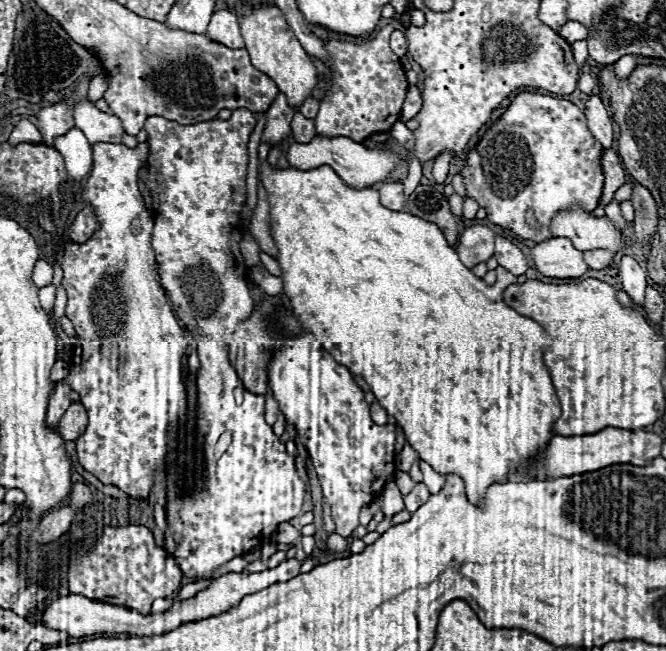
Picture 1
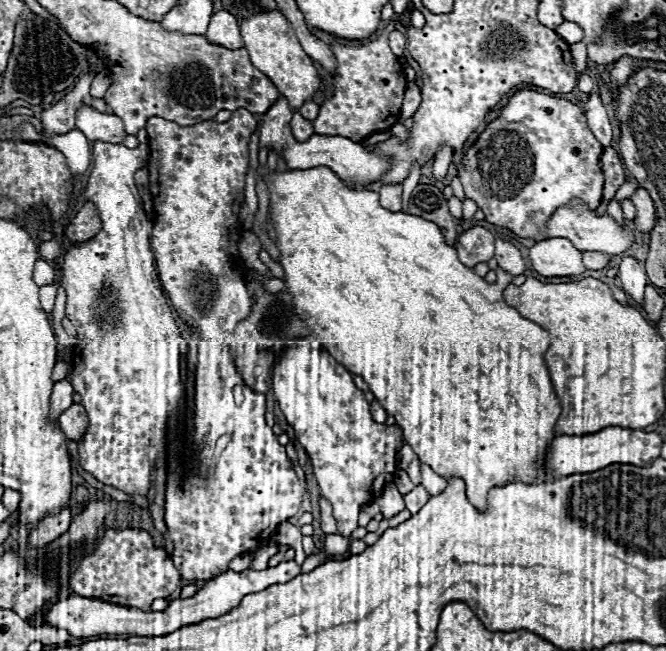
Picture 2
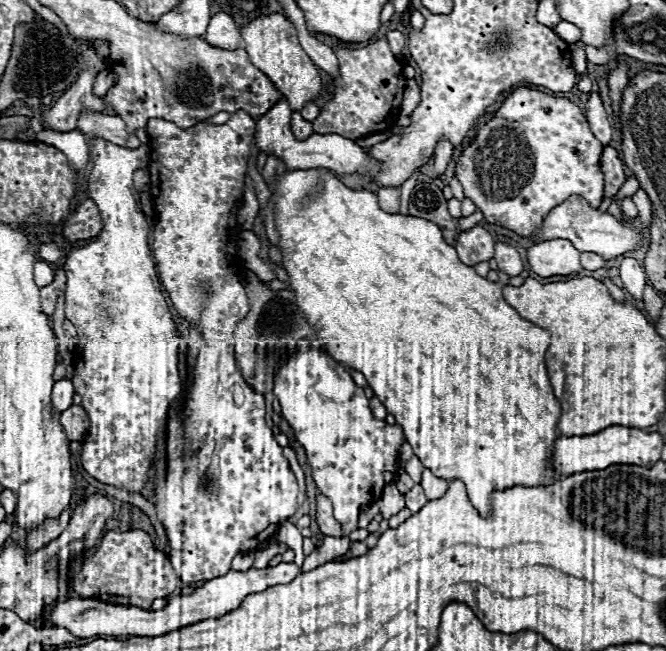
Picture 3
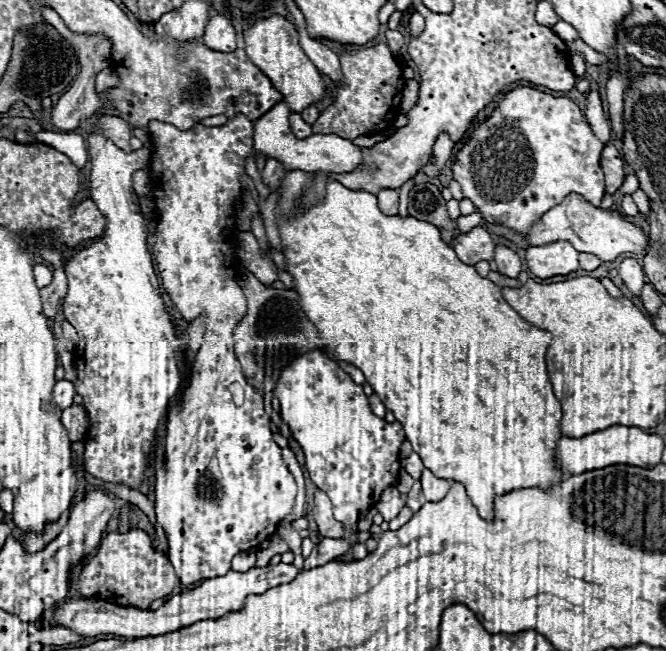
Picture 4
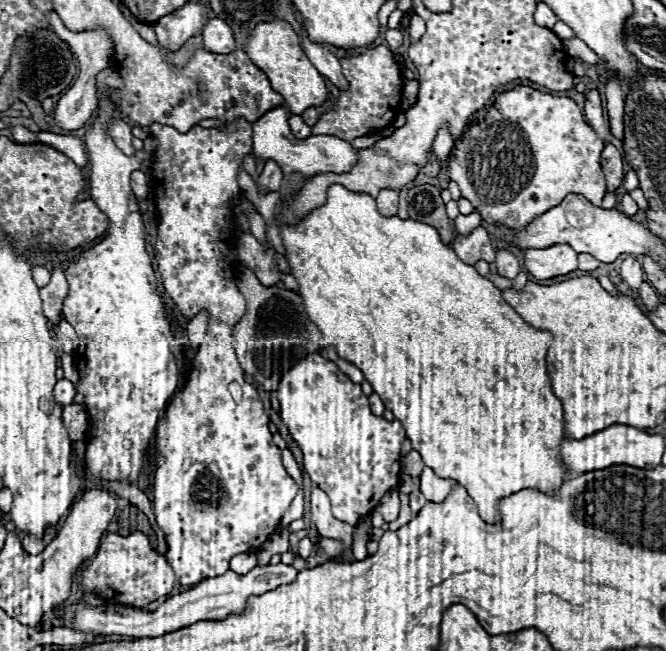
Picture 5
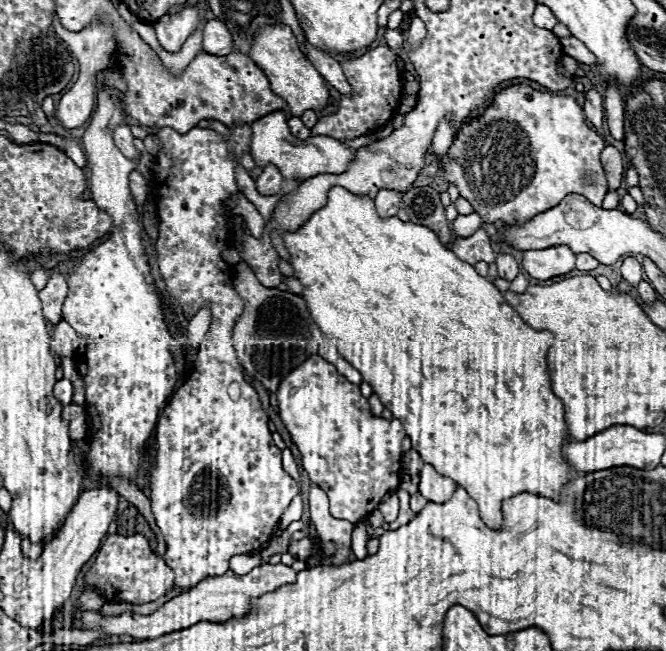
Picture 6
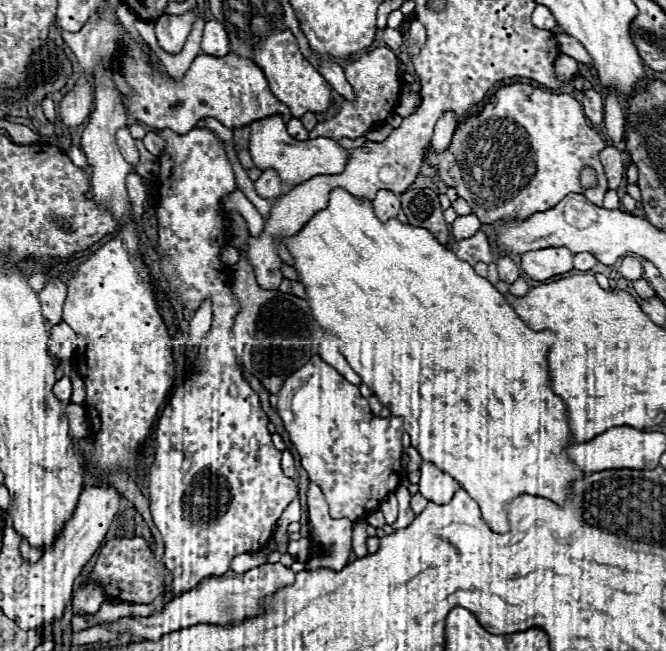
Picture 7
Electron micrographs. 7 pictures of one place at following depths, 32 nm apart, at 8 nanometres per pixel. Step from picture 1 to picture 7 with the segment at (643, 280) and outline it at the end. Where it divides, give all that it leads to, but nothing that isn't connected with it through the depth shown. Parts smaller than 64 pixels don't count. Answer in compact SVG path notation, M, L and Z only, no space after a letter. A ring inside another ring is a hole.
M626 256L622 260L622 266L620 266L620 274L626 278L626 280L638 280L642 278L642 264L636 256Z

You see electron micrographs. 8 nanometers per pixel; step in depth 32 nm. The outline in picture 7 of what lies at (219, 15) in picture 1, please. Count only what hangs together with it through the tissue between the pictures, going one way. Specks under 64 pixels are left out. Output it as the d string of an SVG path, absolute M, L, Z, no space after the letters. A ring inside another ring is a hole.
M216 20L206 22L204 34L202 34L202 52L208 56L218 56L218 58L226 56L230 52L228 34L220 22L216 22Z

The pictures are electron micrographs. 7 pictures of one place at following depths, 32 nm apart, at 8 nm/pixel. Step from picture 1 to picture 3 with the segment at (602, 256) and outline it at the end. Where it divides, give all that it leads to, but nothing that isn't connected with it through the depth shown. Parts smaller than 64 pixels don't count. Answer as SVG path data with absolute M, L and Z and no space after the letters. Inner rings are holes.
M582 252L582 256L580 256L580 264L582 264L582 268L584 270L598 270L598 268L602 268L604 266L604 258L600 258L600 256L596 256L596 254L584 254Z

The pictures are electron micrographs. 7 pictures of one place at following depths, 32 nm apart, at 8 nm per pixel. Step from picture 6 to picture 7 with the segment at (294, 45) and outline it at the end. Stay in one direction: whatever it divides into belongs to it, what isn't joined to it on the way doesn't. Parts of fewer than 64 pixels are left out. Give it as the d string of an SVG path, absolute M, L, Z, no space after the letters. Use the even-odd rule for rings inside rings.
M290 30L284 32L270 32L254 50L254 58L258 66L264 70L268 78L268 86L274 92L274 96L284 102L294 118L304 116L306 112L326 112L330 106L330 84L322 78L322 74L300 54L296 38Z

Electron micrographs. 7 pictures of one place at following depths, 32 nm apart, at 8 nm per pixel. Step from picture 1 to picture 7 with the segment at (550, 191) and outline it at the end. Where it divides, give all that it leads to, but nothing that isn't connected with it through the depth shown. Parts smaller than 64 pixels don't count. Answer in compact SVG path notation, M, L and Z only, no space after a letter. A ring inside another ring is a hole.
M510 84L498 88L478 114L470 114L458 124L454 138L444 152L426 148L424 162L436 170L440 182L444 182L448 188L454 188L456 194L472 206L472 214L476 214L482 224L492 224L496 220L522 220L534 212L550 210L570 192L586 194L592 204L602 206L608 182L598 154L604 148L604 138L592 128L580 102L576 102L570 94L558 94L552 90L534 88L530 84ZM584 166L592 166L598 172L596 188L584 190L580 186L578 178Z

